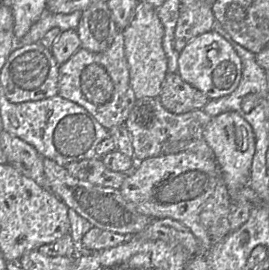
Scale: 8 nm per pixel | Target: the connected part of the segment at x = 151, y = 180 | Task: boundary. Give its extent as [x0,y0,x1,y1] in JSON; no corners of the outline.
[119,152,220,252]

